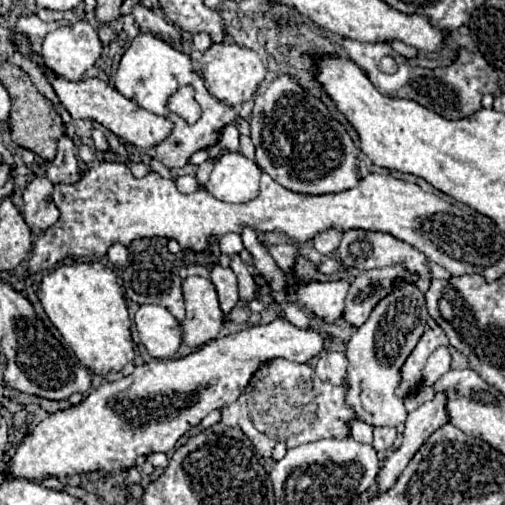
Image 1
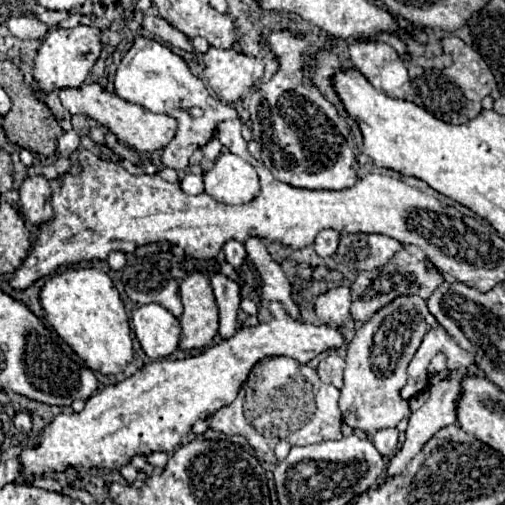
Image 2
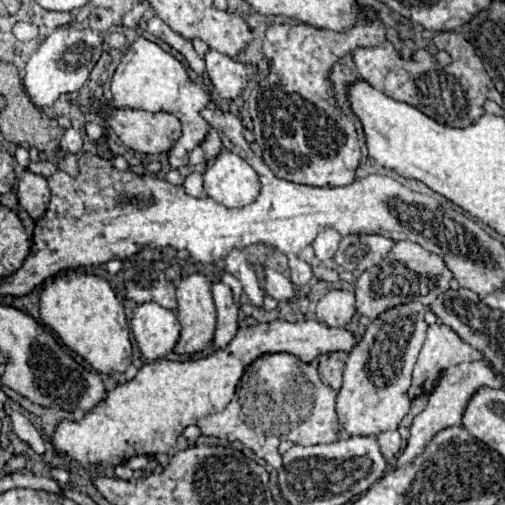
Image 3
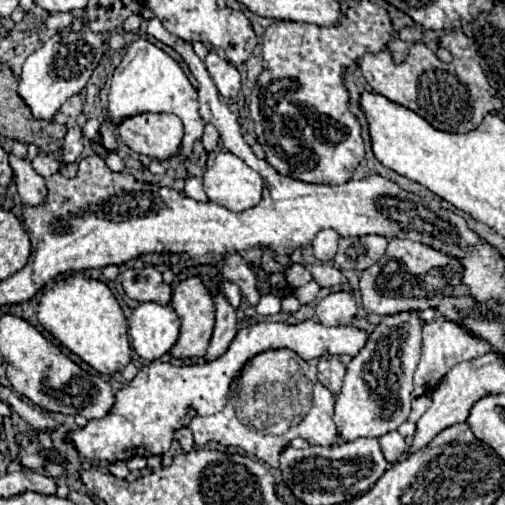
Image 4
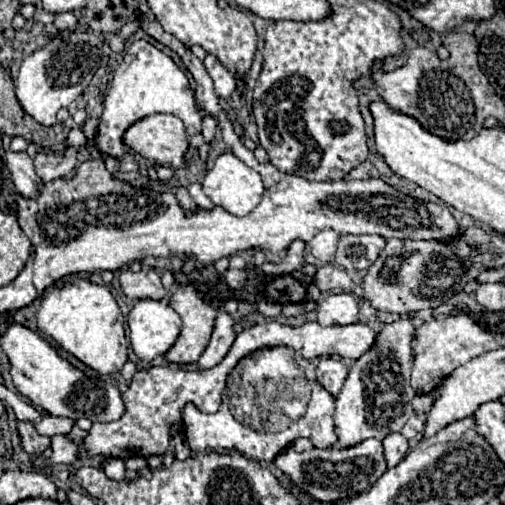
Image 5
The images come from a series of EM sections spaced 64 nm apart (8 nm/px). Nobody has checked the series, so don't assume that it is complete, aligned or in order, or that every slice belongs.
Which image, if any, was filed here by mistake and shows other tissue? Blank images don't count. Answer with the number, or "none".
none

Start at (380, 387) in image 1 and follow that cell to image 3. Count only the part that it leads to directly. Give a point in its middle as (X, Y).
(375, 400)

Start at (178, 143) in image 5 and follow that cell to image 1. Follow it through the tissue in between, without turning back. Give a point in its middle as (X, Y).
(90, 99)

